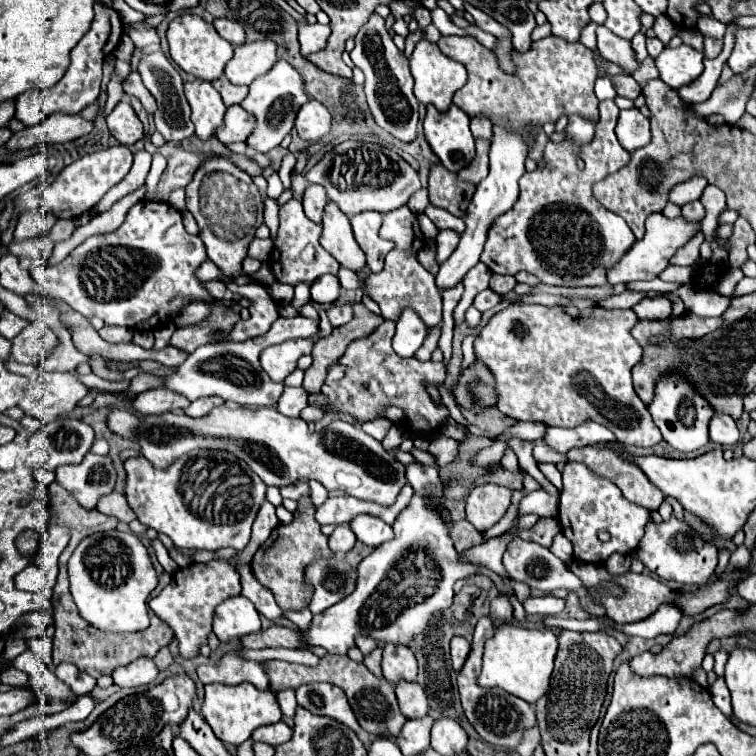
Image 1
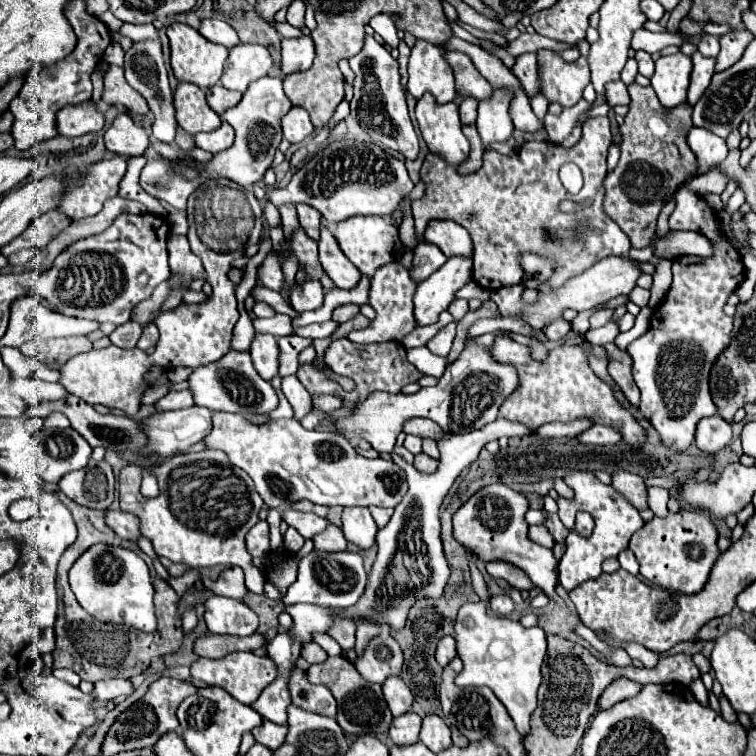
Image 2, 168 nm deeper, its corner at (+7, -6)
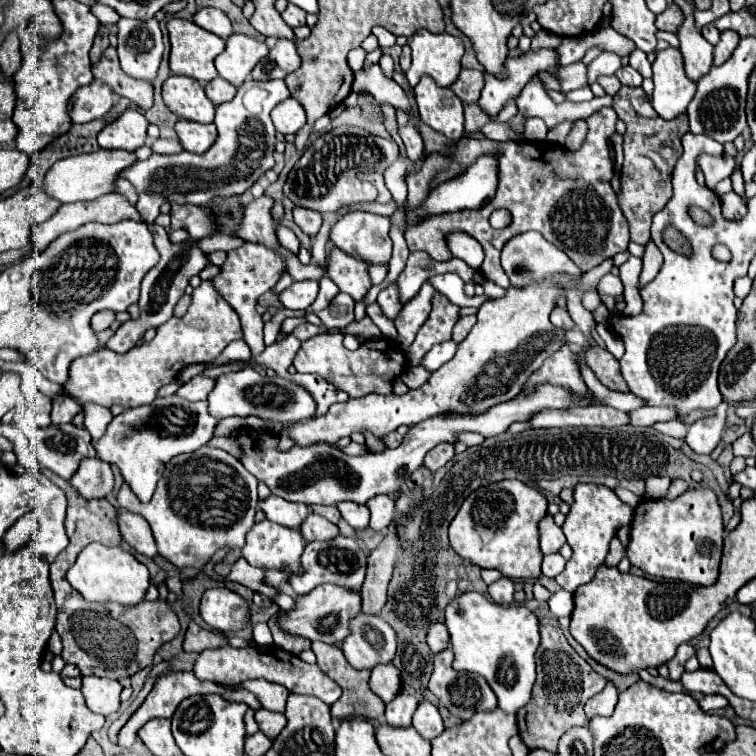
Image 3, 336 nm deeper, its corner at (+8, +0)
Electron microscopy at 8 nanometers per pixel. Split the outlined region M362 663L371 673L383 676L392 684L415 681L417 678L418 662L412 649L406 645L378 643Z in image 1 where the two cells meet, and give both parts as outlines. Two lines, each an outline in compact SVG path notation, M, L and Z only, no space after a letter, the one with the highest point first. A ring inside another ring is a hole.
M378 643L375 650L369 653L369 655L364 657L362 663L364 663L365 667L369 669L371 673L376 676L382 676L381 671L381 659L382 659L383 646Z
M394 643L383 644L381 659L382 676L392 684L403 681L415 681L418 662L412 649L406 645Z

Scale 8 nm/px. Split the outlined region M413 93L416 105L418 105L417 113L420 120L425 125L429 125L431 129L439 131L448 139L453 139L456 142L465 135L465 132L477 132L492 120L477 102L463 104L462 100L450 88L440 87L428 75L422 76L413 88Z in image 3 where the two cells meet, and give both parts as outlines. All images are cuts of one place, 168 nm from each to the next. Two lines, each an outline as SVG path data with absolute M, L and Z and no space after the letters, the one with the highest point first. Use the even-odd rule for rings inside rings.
M428 75L413 88L420 120L448 139L459 141L465 135L463 102L448 87L440 87Z
M477 102L463 104L465 116L465 132L477 132L485 126L491 119L486 111Z

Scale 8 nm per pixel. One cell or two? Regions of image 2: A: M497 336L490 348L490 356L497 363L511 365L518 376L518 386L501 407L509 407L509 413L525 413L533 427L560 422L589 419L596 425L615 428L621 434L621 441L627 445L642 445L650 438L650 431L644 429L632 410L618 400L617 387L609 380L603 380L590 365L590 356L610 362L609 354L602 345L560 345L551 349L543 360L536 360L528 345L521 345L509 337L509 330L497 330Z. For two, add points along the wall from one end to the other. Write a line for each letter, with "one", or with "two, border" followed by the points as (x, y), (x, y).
A: one

